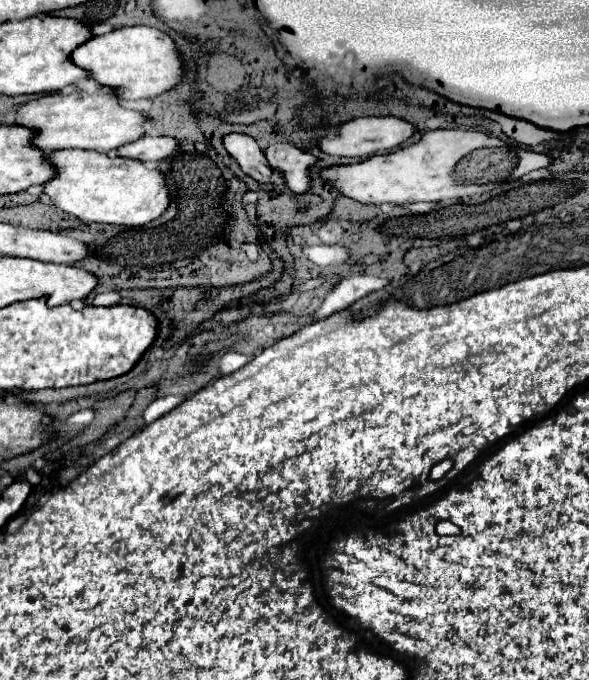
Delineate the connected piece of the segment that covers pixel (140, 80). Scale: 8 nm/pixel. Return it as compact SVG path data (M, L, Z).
M127 26L93 36L71 52L71 60L79 68L87 70L97 84L111 88L119 98L125 100L153 98L171 90L185 76L183 60L173 40L165 32L149 26Z

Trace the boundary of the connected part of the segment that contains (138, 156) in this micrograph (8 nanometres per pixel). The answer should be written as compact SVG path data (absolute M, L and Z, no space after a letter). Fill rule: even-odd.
M141 136L139 140L129 142L127 146L119 146L111 154L121 158L135 158L139 162L159 162L167 156L171 156L177 150L177 142L173 138L153 138L153 136Z

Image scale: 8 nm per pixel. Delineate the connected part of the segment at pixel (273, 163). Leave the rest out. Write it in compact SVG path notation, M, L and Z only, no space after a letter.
M267 146L265 158L271 168L283 174L283 184L291 192L303 194L305 190L309 190L309 166L317 160L313 154L307 154L295 146Z

